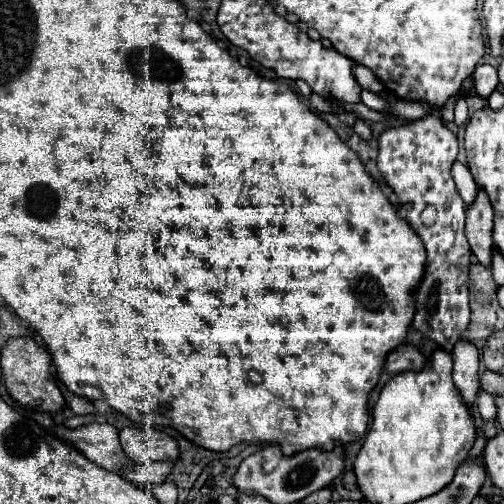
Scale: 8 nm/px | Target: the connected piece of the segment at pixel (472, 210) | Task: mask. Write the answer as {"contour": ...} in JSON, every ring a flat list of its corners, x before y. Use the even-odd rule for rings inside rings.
{"contour":[[479,191,475,203,467,209,467,239,471,245,471,251,479,259,483,267,491,265,491,255,493,255,493,239,491,239,491,203,485,195,485,191]]}

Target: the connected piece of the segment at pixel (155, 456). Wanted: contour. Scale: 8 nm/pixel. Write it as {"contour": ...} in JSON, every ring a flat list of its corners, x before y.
{"contour":[[125,427,119,431,119,441,127,457,135,463,157,463,157,461,175,461,179,457,179,447,173,437,139,429]]}

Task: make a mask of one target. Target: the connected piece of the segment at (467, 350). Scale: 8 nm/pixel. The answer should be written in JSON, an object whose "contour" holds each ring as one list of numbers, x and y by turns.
{"contour":[[459,341,453,351,453,383,459,389,459,395,467,407,473,407,473,401,479,391,479,353,473,343]]}

